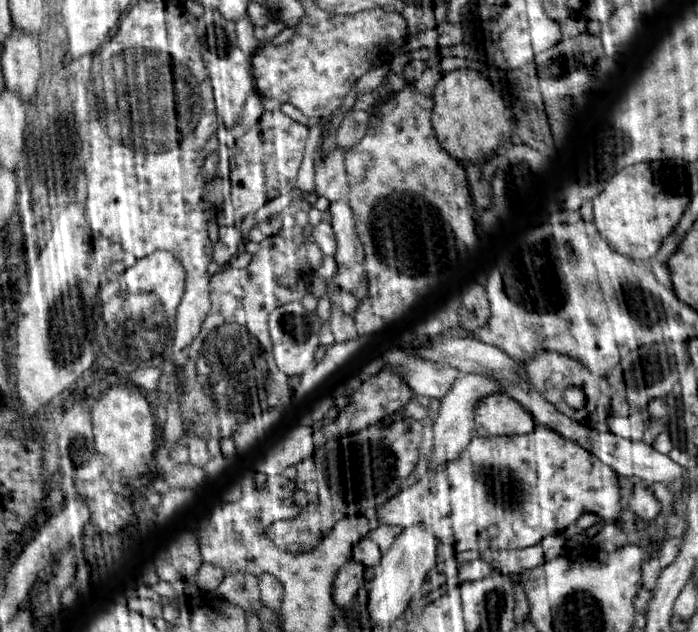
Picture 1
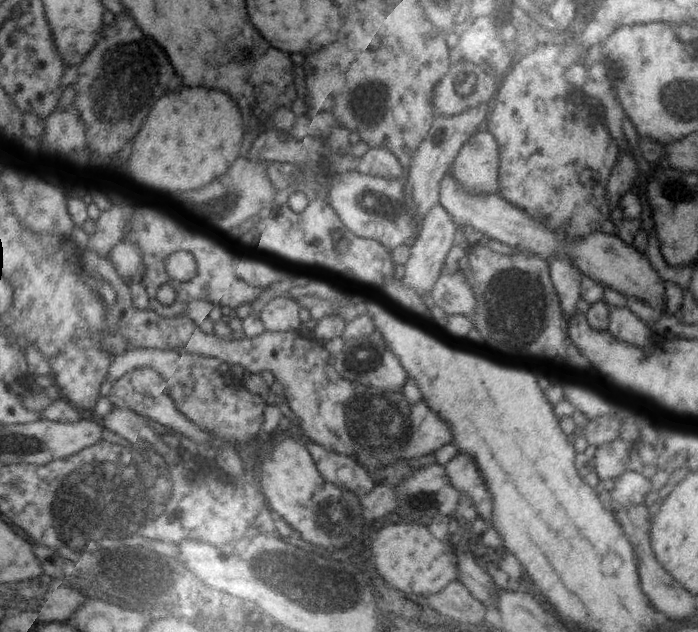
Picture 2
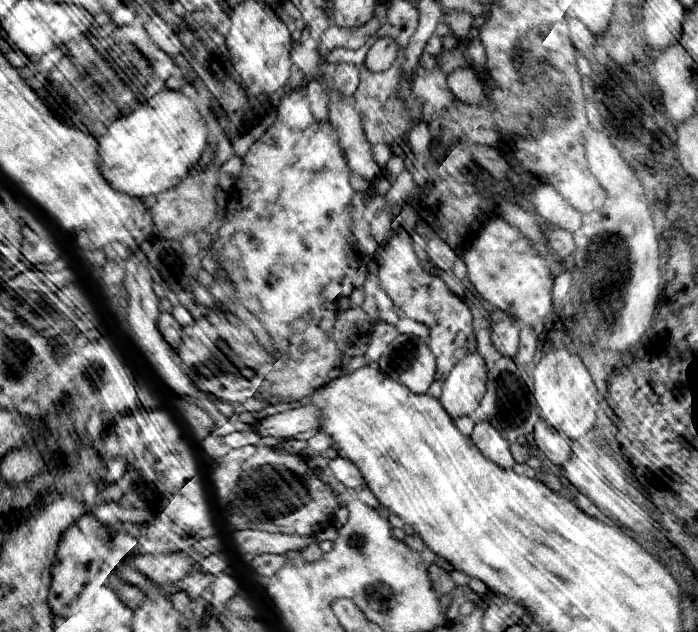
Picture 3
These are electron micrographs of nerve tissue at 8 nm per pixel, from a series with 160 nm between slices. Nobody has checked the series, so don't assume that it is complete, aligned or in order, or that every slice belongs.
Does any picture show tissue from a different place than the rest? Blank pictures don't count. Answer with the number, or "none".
none

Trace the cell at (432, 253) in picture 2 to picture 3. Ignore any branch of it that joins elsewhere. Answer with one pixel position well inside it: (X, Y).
(284, 425)

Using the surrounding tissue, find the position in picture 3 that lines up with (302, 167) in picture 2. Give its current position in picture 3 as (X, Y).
(182, 252)

